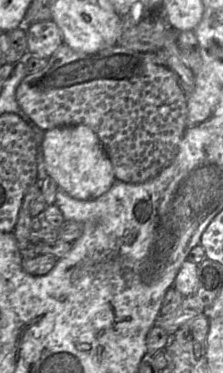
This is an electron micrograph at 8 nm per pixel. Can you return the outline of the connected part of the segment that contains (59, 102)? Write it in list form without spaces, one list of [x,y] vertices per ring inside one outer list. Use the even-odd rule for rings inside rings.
[[[62,44],[40,71],[29,73],[16,90],[16,100],[29,122],[46,131],[59,126],[83,124],[99,137],[111,160],[115,179],[137,184],[157,176],[177,155],[187,121],[186,94],[174,73],[152,63],[144,53],[121,45],[87,54]]]

